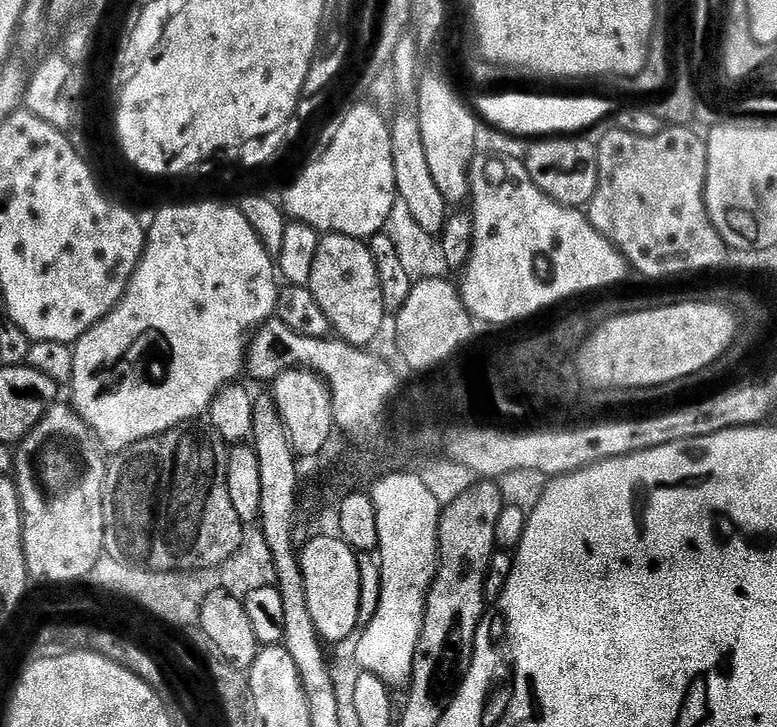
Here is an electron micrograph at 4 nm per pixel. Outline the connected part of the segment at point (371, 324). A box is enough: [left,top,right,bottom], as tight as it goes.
[306,235,386,348]

